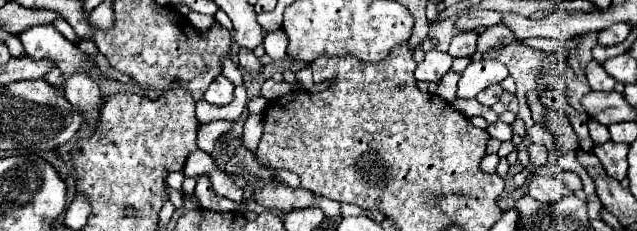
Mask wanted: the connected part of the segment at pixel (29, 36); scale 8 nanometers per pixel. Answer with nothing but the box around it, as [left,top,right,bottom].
[19,24,111,82]

